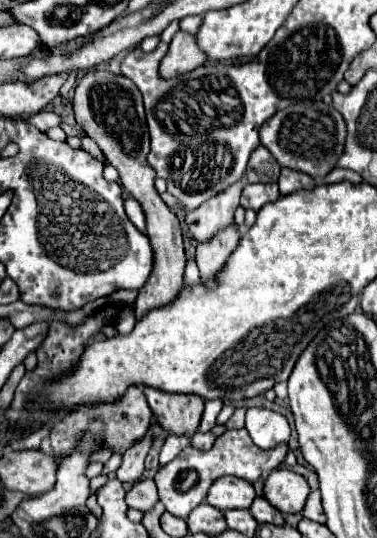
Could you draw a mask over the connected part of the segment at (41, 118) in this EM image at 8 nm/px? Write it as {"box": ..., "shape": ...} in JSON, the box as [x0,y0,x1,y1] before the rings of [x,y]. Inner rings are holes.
{"box":[27,111,62,132],"shape":[[[41,111],[31,116],[27,122],[38,128],[41,132],[44,132],[49,128],[60,126],[62,120],[55,112]]]}

